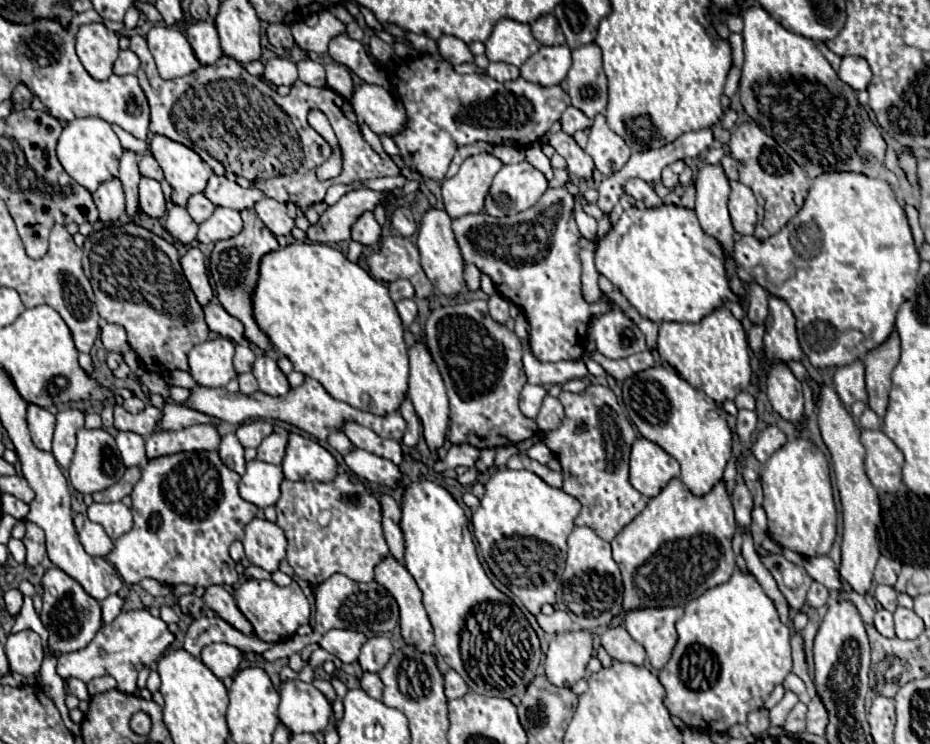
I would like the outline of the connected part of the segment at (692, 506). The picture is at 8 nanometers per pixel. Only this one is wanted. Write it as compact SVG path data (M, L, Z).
M672 479L656 497L648 501L644 511L630 521L612 541L614 561L624 577L624 611L632 607L684 607L704 591L728 581L736 571L732 535L736 533L734 509L726 483L718 481L710 493L692 495L680 479Z

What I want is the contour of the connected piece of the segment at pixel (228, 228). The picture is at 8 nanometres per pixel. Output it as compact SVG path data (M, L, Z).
M216 207L212 217L200 223L196 239L200 243L216 243L220 239L230 239L242 231L242 217L234 209Z

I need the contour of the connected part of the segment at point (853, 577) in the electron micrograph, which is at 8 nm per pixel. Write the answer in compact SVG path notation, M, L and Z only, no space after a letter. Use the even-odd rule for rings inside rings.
M828 383L820 385L820 403L818 403L818 427L822 431L822 439L832 455L832 465L836 473L836 485L840 491L842 503L842 519L844 519L844 541L842 541L842 563L840 577L846 581L856 593L866 595L872 587L872 573L878 563L880 551L876 541L876 523L880 521L880 501L870 485L864 471L864 447L860 443L860 435L856 435L856 425L852 415L844 409L836 389Z

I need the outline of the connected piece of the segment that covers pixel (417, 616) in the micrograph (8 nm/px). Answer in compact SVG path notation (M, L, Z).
M388 553L374 567L374 579L380 585L384 585L394 595L394 599L398 601L398 607L400 607L400 627L402 627L402 635L404 635L406 643L412 643L420 651L428 651L428 653L436 655L434 639L432 639L432 625L428 623L428 615L424 611L424 605L422 605L422 593L420 593L420 589L418 589L418 585L414 581L414 577L408 573L408 569L400 561L396 561L392 553Z

